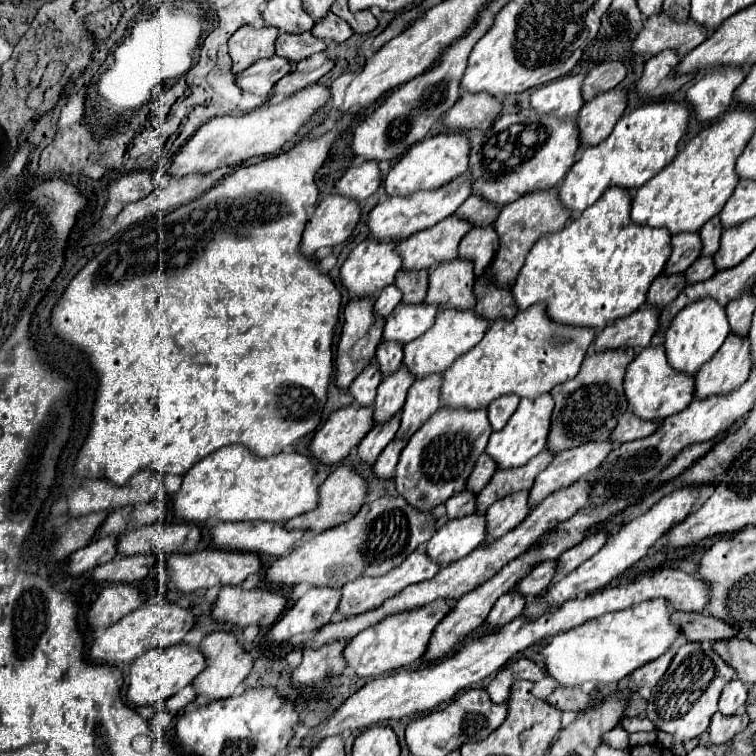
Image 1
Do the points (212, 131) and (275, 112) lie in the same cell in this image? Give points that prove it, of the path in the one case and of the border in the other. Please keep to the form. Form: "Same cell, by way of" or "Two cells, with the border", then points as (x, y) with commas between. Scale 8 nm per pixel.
Same cell, by way of (243, 128)

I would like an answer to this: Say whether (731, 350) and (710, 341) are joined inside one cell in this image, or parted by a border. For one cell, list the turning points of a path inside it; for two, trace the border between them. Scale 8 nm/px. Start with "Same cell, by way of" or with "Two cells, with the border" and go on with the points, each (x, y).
Two cells, with the border (700, 367), (703, 367), (706, 363), (710, 362), (710, 359), (714, 358), (716, 351), (720, 349), (722, 343), (725, 343), (726, 337), (731, 334)

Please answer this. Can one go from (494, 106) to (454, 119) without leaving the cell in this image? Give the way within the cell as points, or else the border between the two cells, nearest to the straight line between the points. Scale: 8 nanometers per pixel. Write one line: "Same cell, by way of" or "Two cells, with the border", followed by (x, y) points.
Same cell, by way of (472, 101)

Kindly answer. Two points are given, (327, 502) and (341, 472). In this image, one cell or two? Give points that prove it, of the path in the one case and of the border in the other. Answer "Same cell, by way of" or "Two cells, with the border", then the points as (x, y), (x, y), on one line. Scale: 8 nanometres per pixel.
Same cell, by way of (332, 503)

